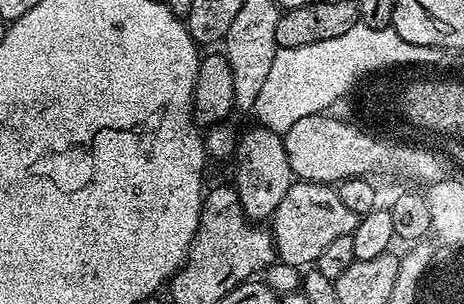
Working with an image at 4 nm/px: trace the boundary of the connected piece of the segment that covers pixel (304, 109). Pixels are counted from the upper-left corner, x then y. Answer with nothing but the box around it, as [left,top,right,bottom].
[252,23,447,135]

